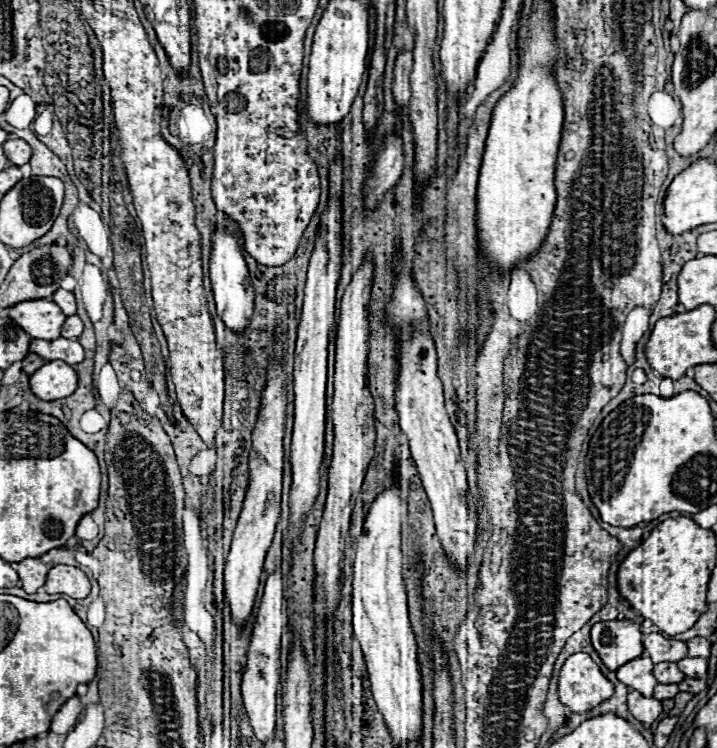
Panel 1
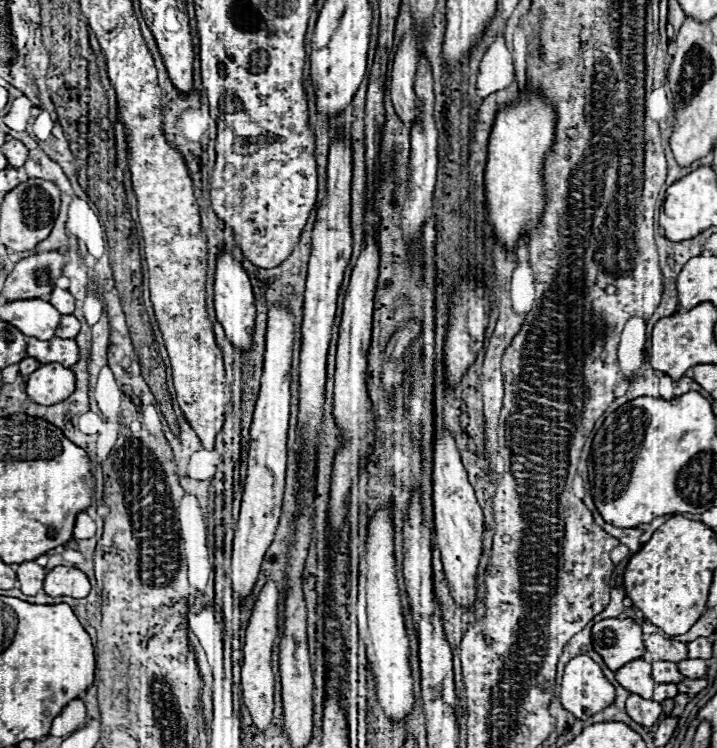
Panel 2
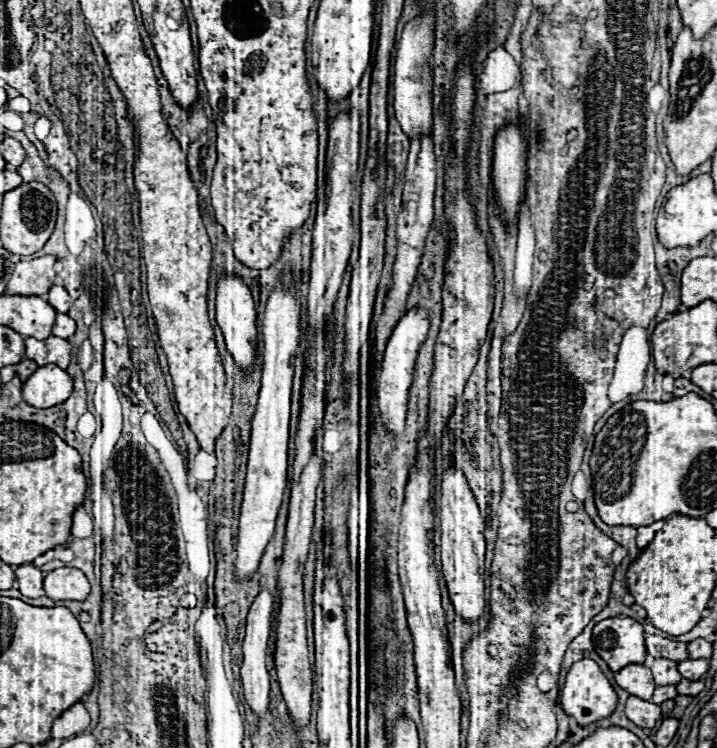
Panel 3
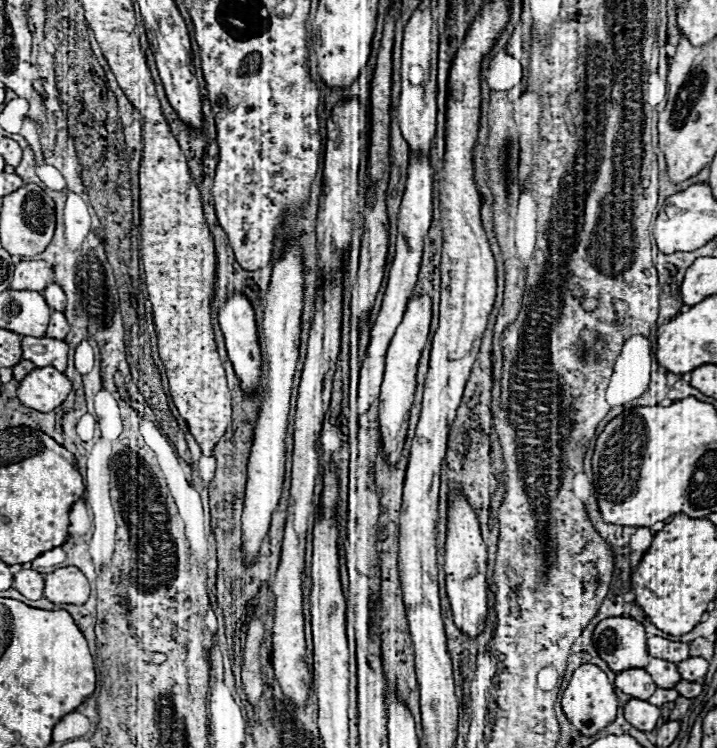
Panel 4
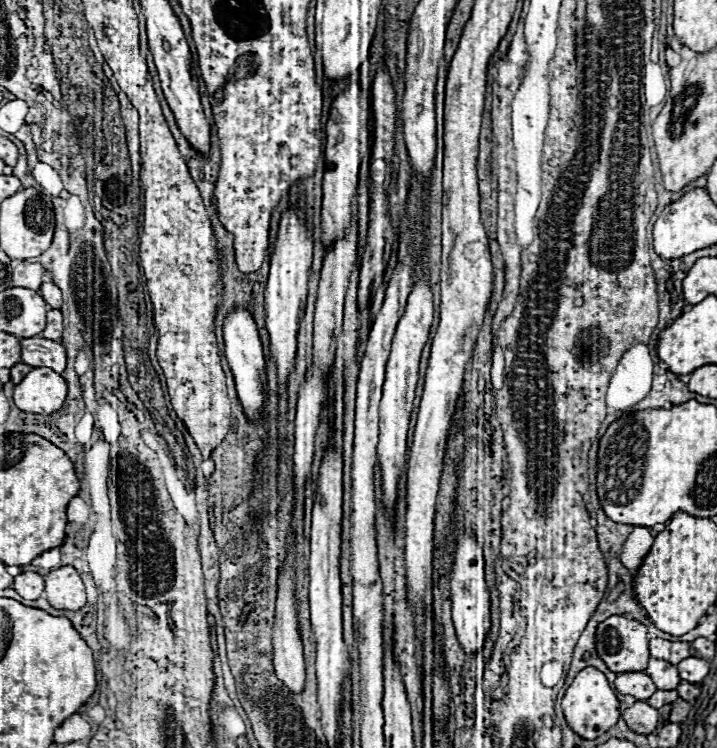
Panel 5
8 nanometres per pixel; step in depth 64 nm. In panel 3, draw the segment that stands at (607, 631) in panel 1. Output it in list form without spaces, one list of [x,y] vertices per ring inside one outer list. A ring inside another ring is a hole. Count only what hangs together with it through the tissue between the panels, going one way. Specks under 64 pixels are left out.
[[[606,618],[598,622],[594,626],[594,650],[612,672],[616,672],[616,668],[624,668],[624,664],[642,664],[646,660],[642,624],[638,624],[634,618]]]

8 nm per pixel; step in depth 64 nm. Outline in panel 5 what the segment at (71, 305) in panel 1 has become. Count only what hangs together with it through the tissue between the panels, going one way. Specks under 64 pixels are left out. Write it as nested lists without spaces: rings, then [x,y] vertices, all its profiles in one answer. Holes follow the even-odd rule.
[[[48,280],[48,282],[42,284],[40,292],[42,292],[42,298],[46,300],[46,304],[48,304],[50,308],[56,308],[56,310],[62,308],[62,292],[60,292],[60,288],[58,288],[56,284],[52,284],[52,282]]]

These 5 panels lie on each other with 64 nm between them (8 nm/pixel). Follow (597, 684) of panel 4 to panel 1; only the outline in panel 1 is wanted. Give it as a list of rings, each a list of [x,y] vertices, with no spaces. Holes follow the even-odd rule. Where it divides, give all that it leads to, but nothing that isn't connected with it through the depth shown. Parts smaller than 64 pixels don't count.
[[[574,652],[558,676],[560,702],[572,712],[588,712],[614,692],[612,682],[600,672],[586,652]]]

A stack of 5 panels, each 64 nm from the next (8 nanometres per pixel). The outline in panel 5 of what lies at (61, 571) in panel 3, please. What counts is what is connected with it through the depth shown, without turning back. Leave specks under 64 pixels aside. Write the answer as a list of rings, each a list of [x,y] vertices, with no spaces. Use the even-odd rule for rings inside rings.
[[[62,566],[44,576],[46,598],[54,608],[80,610],[86,604],[86,588],[72,566]]]

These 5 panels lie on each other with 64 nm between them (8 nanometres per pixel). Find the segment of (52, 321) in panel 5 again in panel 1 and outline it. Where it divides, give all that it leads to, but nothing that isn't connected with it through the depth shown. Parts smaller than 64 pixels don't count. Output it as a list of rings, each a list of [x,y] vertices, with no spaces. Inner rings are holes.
[[[68,316],[64,326],[62,326],[62,336],[72,336],[72,340],[76,340],[84,330],[84,324],[78,316]]]

